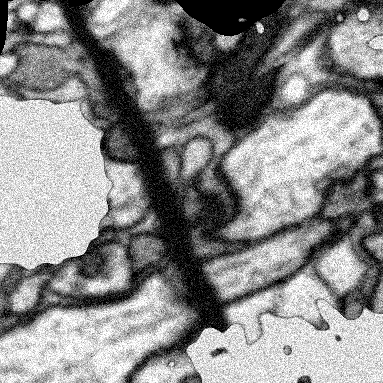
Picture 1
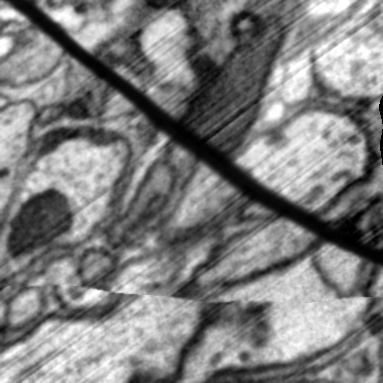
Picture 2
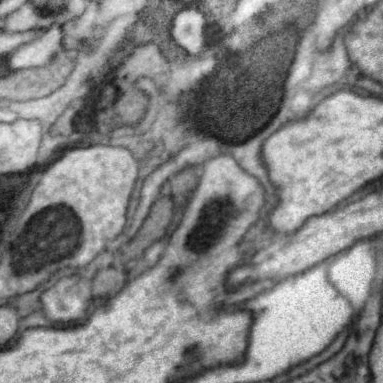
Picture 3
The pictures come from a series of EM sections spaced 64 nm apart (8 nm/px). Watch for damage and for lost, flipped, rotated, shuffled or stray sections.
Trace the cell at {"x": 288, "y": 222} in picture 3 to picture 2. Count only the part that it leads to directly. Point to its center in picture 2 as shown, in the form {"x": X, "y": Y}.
{"x": 276, "y": 183}

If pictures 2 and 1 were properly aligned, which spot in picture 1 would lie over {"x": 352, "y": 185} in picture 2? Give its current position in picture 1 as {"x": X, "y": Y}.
{"x": 377, "y": 165}

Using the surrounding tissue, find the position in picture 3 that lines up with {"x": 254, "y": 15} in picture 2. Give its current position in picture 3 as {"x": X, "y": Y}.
{"x": 277, "y": 4}

